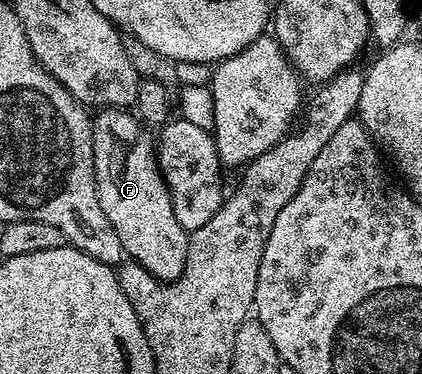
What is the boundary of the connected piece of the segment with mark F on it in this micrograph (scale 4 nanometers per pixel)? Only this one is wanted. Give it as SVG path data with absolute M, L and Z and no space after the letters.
M117 107L100 110L94 116L91 128L97 197L105 209L105 217L109 217L109 225L113 225L117 237L121 237L124 256L149 269L149 273L153 273L153 277L157 277L162 283L171 283L181 277L185 269L189 232L177 221L177 213L173 213L171 191L167 188L163 172L159 169L156 140L153 135L151 139L150 133L147 132L150 130L130 110Z

